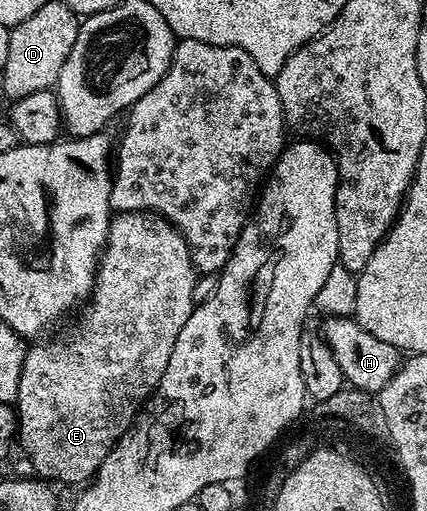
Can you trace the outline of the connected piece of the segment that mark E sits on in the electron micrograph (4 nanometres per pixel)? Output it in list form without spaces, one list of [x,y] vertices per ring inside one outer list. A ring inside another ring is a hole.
[[[123,210],[111,217],[106,245],[99,257],[98,271],[94,276],[94,288],[88,299],[88,305],[85,307],[85,309],[87,308],[86,319],[63,342],[35,341],[27,349],[24,356],[16,399],[16,409],[18,411],[17,441],[20,443],[20,446],[22,442],[22,450],[26,453],[26,458],[30,461],[31,468],[35,470],[31,471],[39,479],[49,480],[51,483],[82,482],[81,484],[86,484],[93,478],[95,472],[100,468],[100,464],[108,456],[110,449],[122,439],[126,429],[138,417],[138,412],[142,409],[146,399],[153,394],[156,387],[160,384],[160,376],[164,376],[164,368],[168,368],[168,360],[172,356],[172,348],[176,348],[176,336],[180,336],[180,328],[184,328],[184,324],[188,324],[188,316],[192,316],[194,311],[196,305],[194,289],[198,286],[198,278],[200,279],[200,272],[194,266],[194,261],[184,236],[167,218],[145,210]]]

